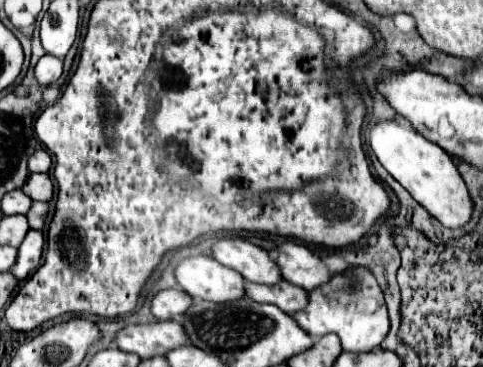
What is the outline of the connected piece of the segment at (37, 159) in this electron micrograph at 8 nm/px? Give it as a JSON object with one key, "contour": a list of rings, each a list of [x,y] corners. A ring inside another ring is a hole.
{"contour":[[[37,149],[31,157],[29,157],[29,171],[31,173],[45,173],[51,167],[51,157],[45,149]]]}

